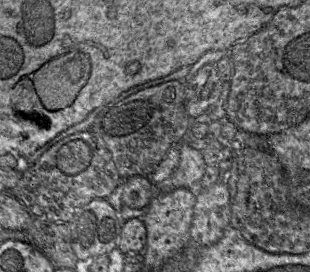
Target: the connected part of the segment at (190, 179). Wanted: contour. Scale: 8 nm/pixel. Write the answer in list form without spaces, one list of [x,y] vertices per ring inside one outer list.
[[[187,142],[181,143],[180,161],[173,175],[156,186],[155,196],[158,192],[170,192],[178,188],[195,188],[201,182],[207,165],[204,162],[202,151],[192,148]]]

